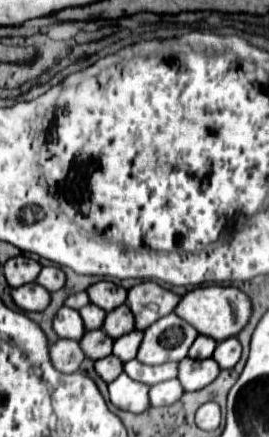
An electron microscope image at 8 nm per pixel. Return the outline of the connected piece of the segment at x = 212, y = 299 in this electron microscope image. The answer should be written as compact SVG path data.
M206 286L206 288L194 288L186 296L182 296L180 304L176 306L174 314L184 318L190 326L198 330L198 334L210 336L216 342L226 340L228 336L236 336L248 322L252 314L252 304L244 292L238 288L224 288L224 286Z

